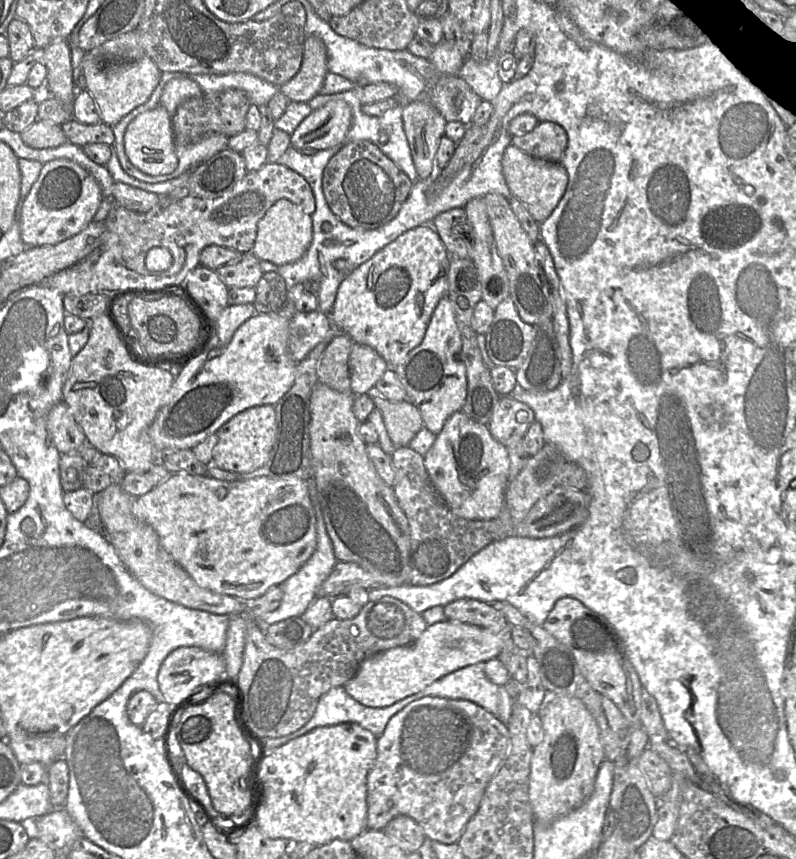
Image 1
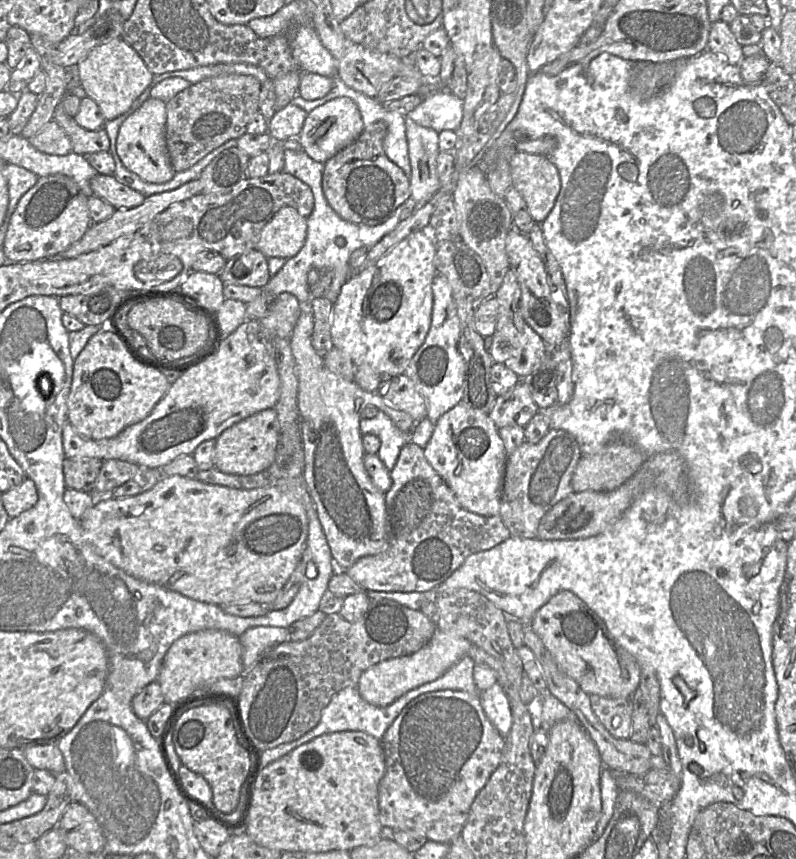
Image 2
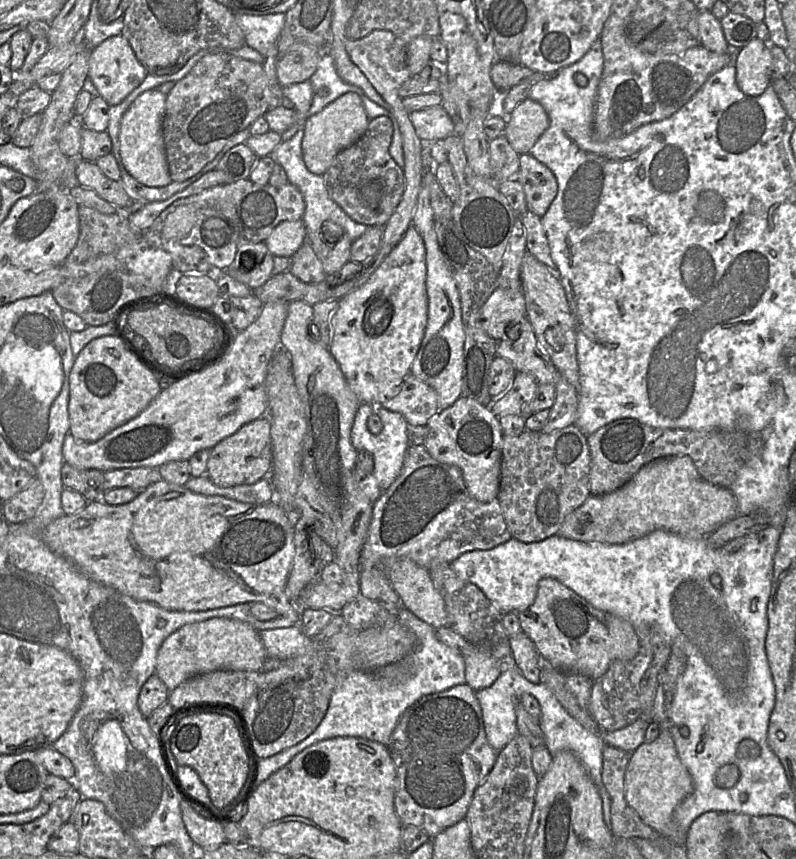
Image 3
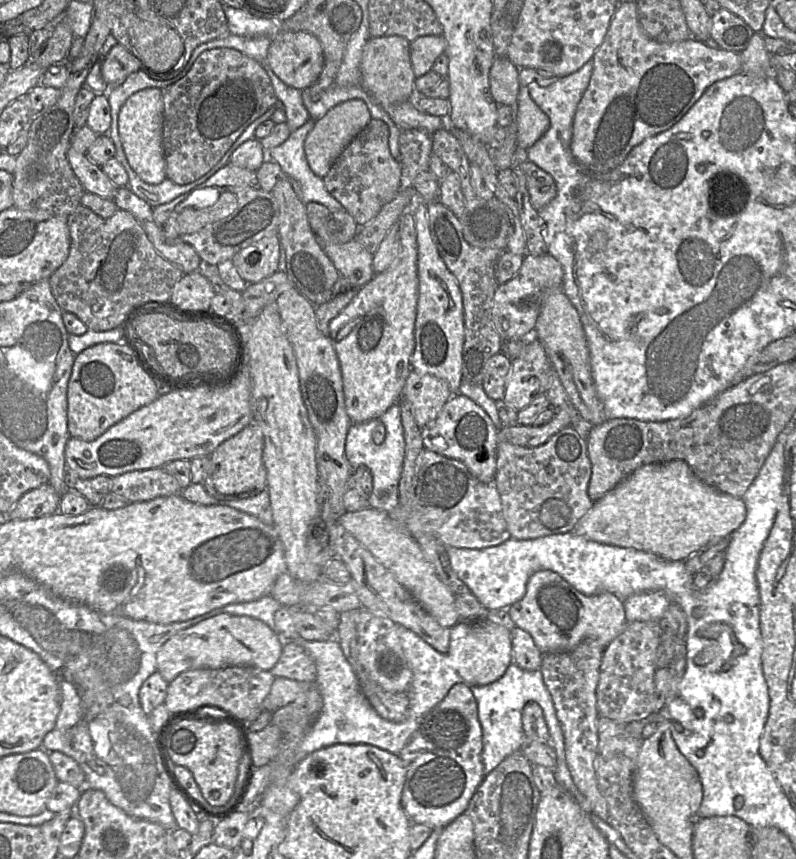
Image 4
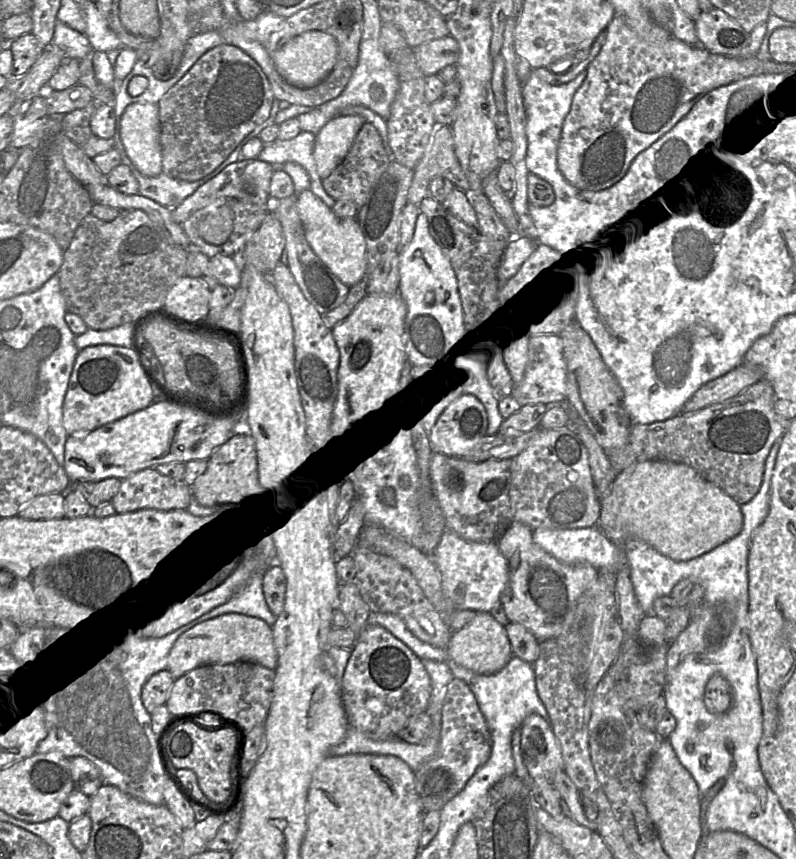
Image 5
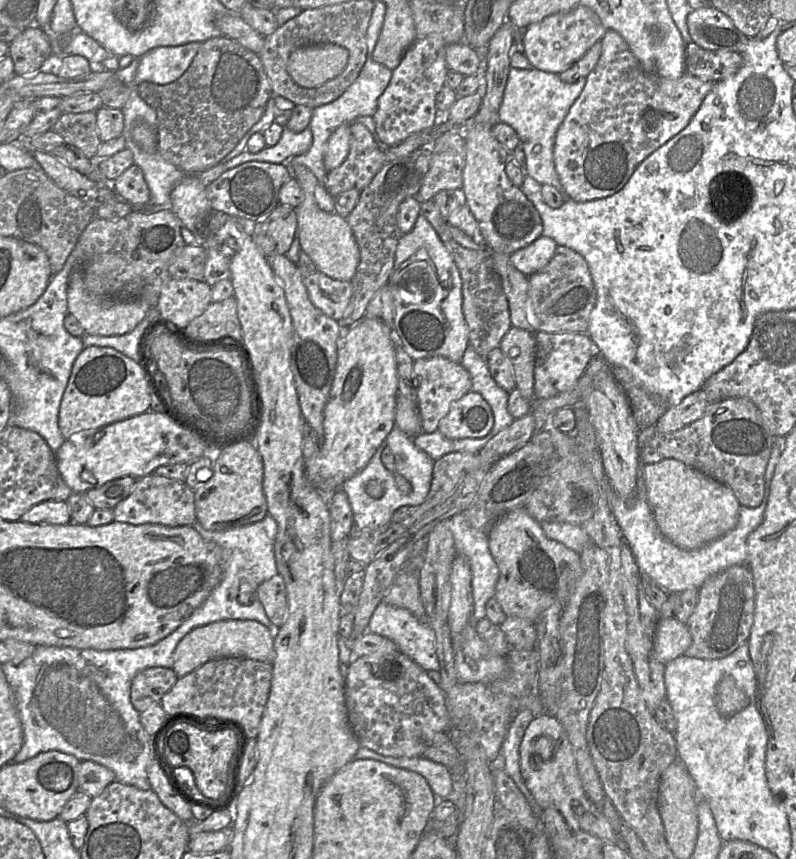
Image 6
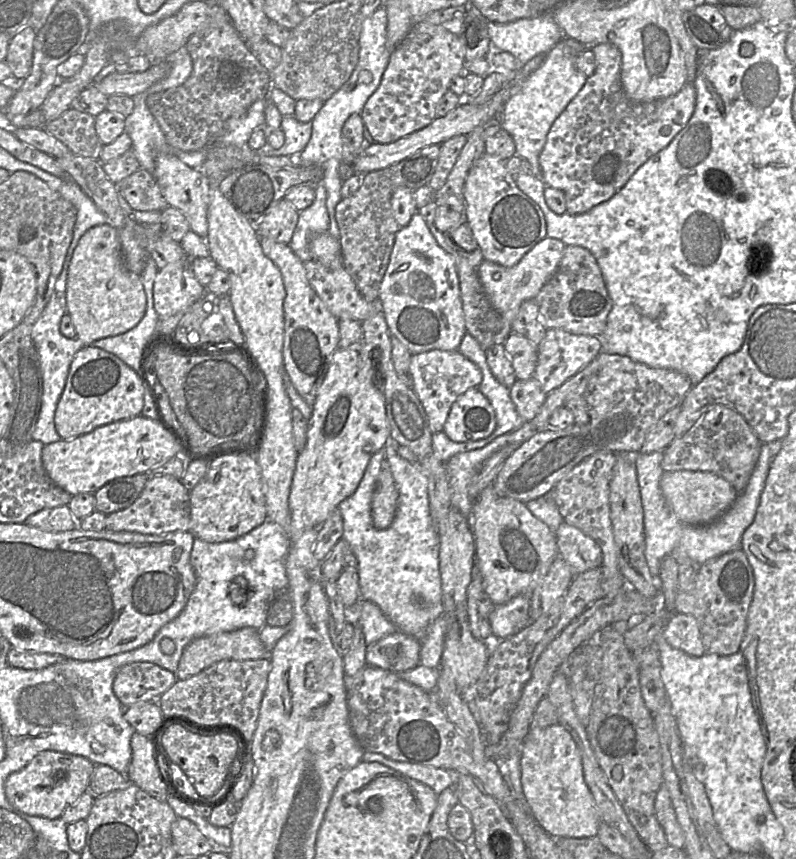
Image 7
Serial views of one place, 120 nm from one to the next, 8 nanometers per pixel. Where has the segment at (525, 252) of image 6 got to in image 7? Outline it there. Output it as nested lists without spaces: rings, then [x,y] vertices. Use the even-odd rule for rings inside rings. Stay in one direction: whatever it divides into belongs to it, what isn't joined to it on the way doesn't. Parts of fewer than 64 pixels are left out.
[[[545,237],[530,249],[513,267],[504,267],[488,260],[482,260],[477,274],[482,288],[493,307],[508,322],[512,323],[521,304],[534,300],[544,284],[555,273],[566,245],[559,239]]]

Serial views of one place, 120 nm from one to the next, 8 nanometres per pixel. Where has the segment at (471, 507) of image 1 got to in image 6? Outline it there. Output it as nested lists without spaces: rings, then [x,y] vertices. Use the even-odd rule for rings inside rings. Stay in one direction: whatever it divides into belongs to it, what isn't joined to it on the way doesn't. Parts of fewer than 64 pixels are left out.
[[[469,391],[451,404],[448,414],[439,423],[438,431],[452,440],[482,438],[491,431],[493,424],[494,417],[489,404],[479,393]]]

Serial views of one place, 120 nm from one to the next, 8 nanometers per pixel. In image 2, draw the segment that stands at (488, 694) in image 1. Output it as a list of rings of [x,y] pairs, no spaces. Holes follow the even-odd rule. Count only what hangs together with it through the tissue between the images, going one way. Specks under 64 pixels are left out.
[[[469,656],[463,657],[436,680],[406,692],[405,695],[408,695],[407,700],[418,696],[420,693],[438,690],[459,690],[477,695],[480,698],[480,691],[473,678],[474,666],[475,662]]]

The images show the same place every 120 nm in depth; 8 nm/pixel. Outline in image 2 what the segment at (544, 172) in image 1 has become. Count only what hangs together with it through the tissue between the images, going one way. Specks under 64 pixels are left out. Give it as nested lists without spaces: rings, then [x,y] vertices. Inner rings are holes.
[[[514,152],[510,157],[512,186],[522,195],[536,223],[542,223],[559,194],[561,181],[556,166],[548,157]]]

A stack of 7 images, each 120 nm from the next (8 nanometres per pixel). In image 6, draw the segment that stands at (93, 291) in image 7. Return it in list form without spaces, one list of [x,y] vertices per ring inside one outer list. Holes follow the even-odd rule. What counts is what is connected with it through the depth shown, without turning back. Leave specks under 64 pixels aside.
[[[77,264],[68,278],[68,313],[73,315],[83,327],[85,334],[98,336],[120,336],[131,332],[147,315],[150,304],[146,301],[112,300],[93,296],[86,289],[82,272]]]

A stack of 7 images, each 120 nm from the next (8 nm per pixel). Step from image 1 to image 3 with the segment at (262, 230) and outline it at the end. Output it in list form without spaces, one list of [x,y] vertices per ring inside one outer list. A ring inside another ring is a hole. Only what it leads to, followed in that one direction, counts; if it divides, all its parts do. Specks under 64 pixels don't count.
[[[301,219],[281,222],[265,244],[273,256],[292,258],[304,242],[307,242],[307,230]]]

